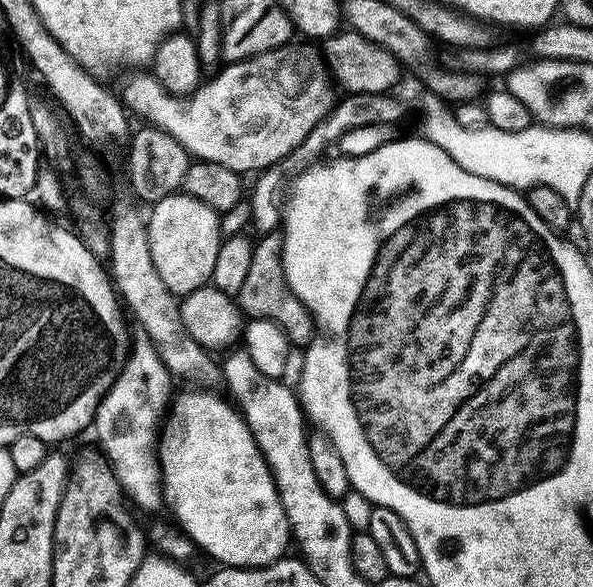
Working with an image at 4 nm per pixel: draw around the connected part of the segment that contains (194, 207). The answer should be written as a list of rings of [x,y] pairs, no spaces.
[[[181,191],[153,202],[154,209],[146,221],[148,247],[156,275],[164,279],[164,287],[176,295],[187,295],[205,286],[216,267],[217,252],[224,236],[219,225],[220,215],[212,207],[200,203]]]

